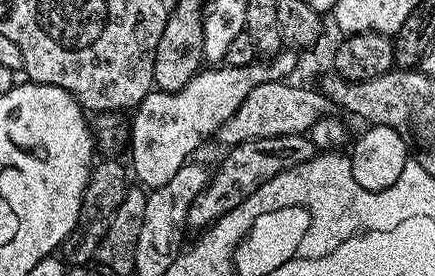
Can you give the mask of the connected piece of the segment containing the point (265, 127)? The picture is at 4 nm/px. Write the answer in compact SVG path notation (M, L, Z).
M281 80L260 84L244 99L236 113L219 128L217 141L226 147L253 141L255 138L272 138L284 134L307 134L312 126L324 116L329 116L334 104L324 93Z

